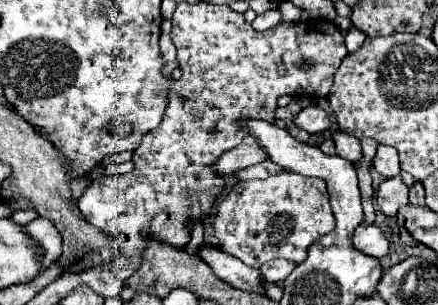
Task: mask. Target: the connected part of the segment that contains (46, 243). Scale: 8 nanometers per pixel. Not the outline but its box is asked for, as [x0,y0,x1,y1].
[24,218,62,272]

